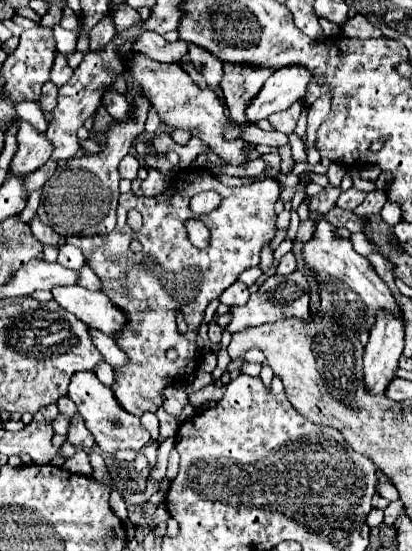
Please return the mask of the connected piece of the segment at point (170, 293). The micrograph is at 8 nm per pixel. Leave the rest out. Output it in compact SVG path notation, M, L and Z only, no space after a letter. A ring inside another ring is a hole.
M189 169L189 179L191 185L171 185L163 195L157 197L137 197L135 193L125 193L119 197L119 207L117 207L117 225L109 235L103 237L67 237L65 241L69 245L75 245L83 251L87 265L99 275L101 279L101 287L103 293L115 303L119 305L123 311L127 311L129 315L129 323L127 329L123 329L123 337L119 337L117 345L127 353L129 363L123 367L115 369L115 383L113 383L113 393L115 397L119 397L119 403L133 415L141 417L145 411L155 411L161 405L161 389L181 381L189 375L195 373L197 367L197 329L199 323L203 321L203 313L207 309L207 305L217 299L229 285L233 285L237 281L237 275L249 267L255 267L259 263L259 253L261 249L275 237L275 221L277 215L273 211L277 199L279 199L279 181L275 179L263 179L257 181L253 185L243 185L243 187L227 187L221 181L217 181L217 177L213 177L207 169ZM201 191L217 191L221 193L221 203L215 211L207 213L207 215L195 215L189 209L189 197L201 193ZM137 209L143 215L143 227L139 231L133 231L127 227L127 211ZM189 217L197 217L201 219L209 229L211 229L211 243L209 249L197 249L189 243L187 233L185 233L185 219ZM137 239L143 245L141 253L131 253L129 251L129 243ZM175 309L181 309L185 313L187 319L187 333L179 333L177 325L175 325ZM167 349L175 349L179 353L177 361L169 361L165 359L165 351Z

